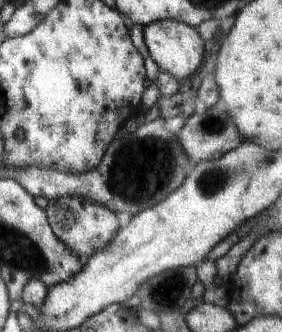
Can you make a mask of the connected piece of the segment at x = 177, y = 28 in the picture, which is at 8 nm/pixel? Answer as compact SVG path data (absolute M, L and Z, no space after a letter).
M172 19L159 20L143 27L144 42L159 69L171 74L179 81L186 80L197 72L204 56L204 40L194 28Z

